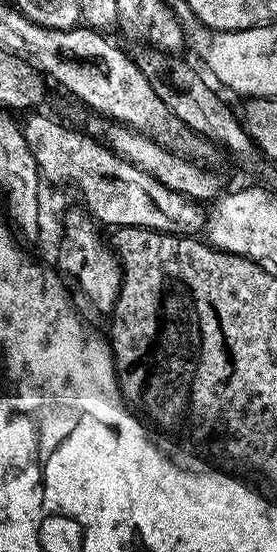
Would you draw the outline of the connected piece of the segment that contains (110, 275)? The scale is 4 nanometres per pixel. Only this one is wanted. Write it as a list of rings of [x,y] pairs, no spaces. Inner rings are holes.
[[[85,211],[69,212],[65,213],[66,237],[63,238],[62,249],[58,252],[57,271],[71,285],[78,284],[78,292],[88,307],[106,314],[113,313],[118,291],[122,288],[122,265],[118,263],[111,245],[102,241],[102,236],[98,233],[99,225]]]

